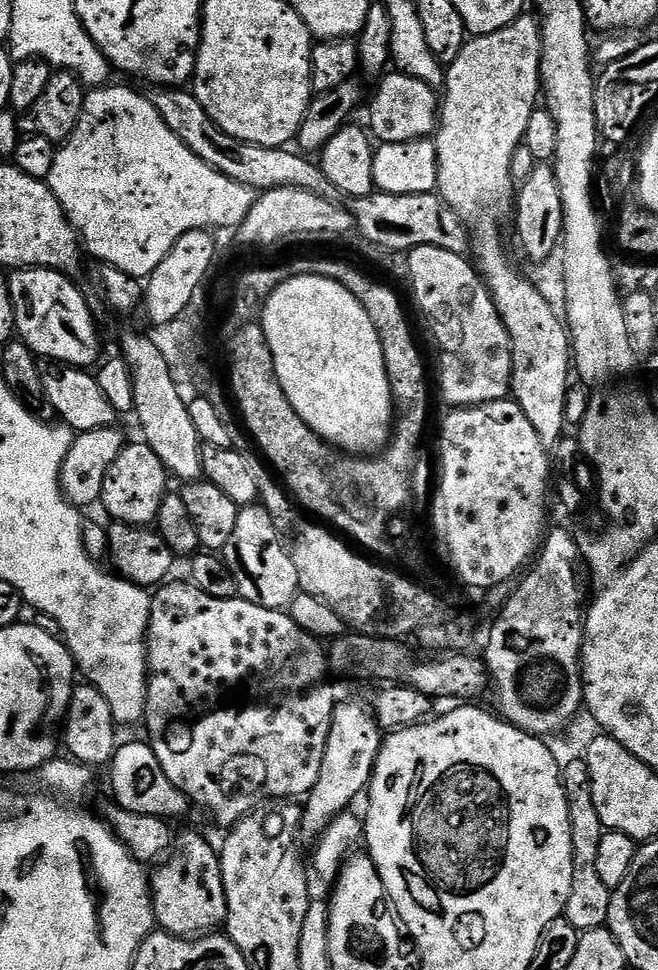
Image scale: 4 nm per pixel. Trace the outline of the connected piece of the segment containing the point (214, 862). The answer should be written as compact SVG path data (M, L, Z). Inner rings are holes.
M181 831L178 836L178 854L173 855L170 864L157 867L150 876L152 908L156 911L157 925L165 932L185 938L215 933L219 929L216 927L219 924L221 927L228 919L217 849L208 845L206 837L196 832Z

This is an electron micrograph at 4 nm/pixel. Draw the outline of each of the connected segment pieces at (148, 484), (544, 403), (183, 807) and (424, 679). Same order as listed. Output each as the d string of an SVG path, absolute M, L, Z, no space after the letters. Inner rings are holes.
M143 442L125 443L123 450L114 458L110 470L104 479L102 508L113 517L113 521L133 526L152 526L158 518L158 508L162 506L164 497L169 491L170 473L164 467L162 458L150 450Z
M522 14L518 17L518 19L513 22L510 26L506 26L502 30L498 30L494 34L486 34L485 36L472 36L471 39L469 39L468 43L465 44L464 49L462 50L462 54L458 54L458 58L456 59L453 64L447 65L446 68L446 91L443 93L442 96L442 107L439 109L438 112L438 127L434 133L434 139L436 141L436 149L438 150L438 182L436 183L436 187L438 189L438 194L442 199L444 199L448 205L450 206L450 210L454 210L454 214L458 214L458 218L462 218L462 222L467 226L469 233L470 233L470 244L471 247L474 249L474 256L476 252L476 256L478 259L480 259L480 264L478 263L478 271L484 281L484 284L488 288L488 293L492 295L492 301L494 302L494 306L498 310L498 314L502 318L502 322L506 326L506 330L508 331L508 337L510 338L510 342L512 343L512 386L510 389L510 396L511 399L515 400L516 404L518 406L522 406L522 414L526 414L526 418L530 418L530 422L534 426L534 431L538 433L538 438L542 438L542 446L546 449L552 450L555 449L556 443L561 440L561 438L565 435L566 432L566 425L564 423L564 415L566 414L566 398L568 397L568 389L570 387L570 379L568 380L568 368L570 372L570 365L573 363L572 359L572 349L570 347L570 337L568 334L568 330L565 324L565 321L562 319L561 313L560 316L558 313L555 312L554 309L552 309L552 304L550 301L547 300L546 297L543 296L542 293L539 292L538 289L535 288L534 285L531 284L530 281L527 280L526 277L523 276L522 273L519 272L518 269L516 269L516 264L514 261L511 260L510 257L508 257L508 248L506 245L504 245L504 240L502 237L500 237L500 220L504 220L513 215L514 212L514 181L512 179L512 174L510 172L510 162L514 160L514 150L518 150L524 142L524 135L526 134L526 126L528 123L530 123L530 114L532 112L535 112L538 107L538 101L541 99L542 96L542 85L540 83L540 55L542 54L542 38L540 37L540 21L537 19L535 15L528 16L529 14Z
M141 740L121 743L114 754L110 768L116 771L115 803L134 814L150 814L176 822L179 816L186 815L190 809L189 798L178 790L178 786L174 786L174 782L170 782L170 778L166 778L166 770L162 770L162 762L158 762L151 743Z
M345 634L335 637L327 649L328 667L333 673L345 676L348 680L384 680L380 682L407 682L422 694L433 698L453 696L456 702L472 702L490 684L485 661L476 656L445 655L437 664L412 664L407 643L386 640L378 636ZM332 644L332 648L331 648ZM445 659L445 660L444 660Z

